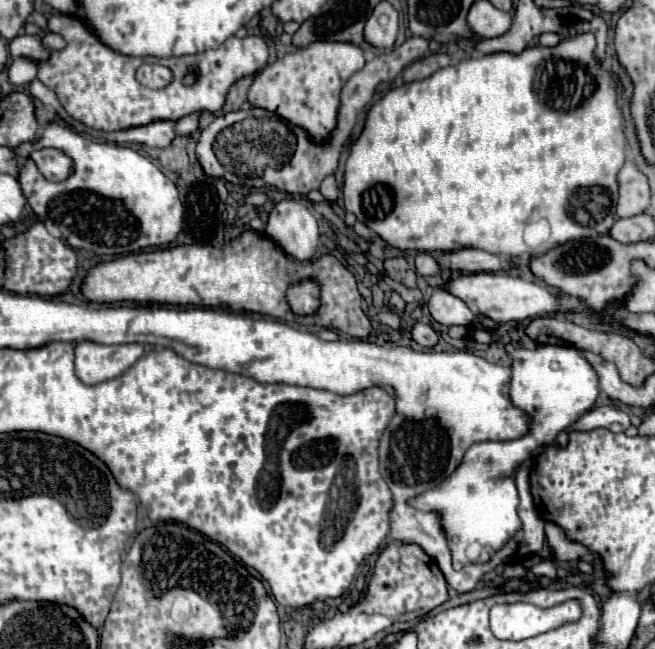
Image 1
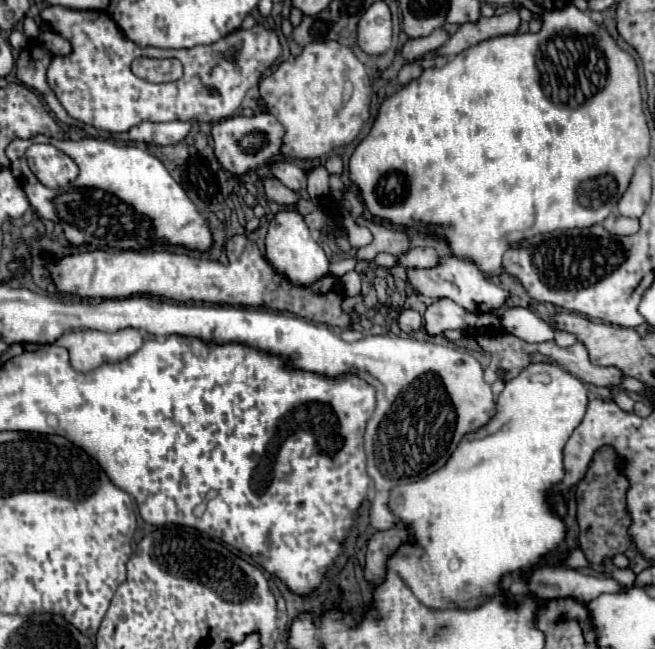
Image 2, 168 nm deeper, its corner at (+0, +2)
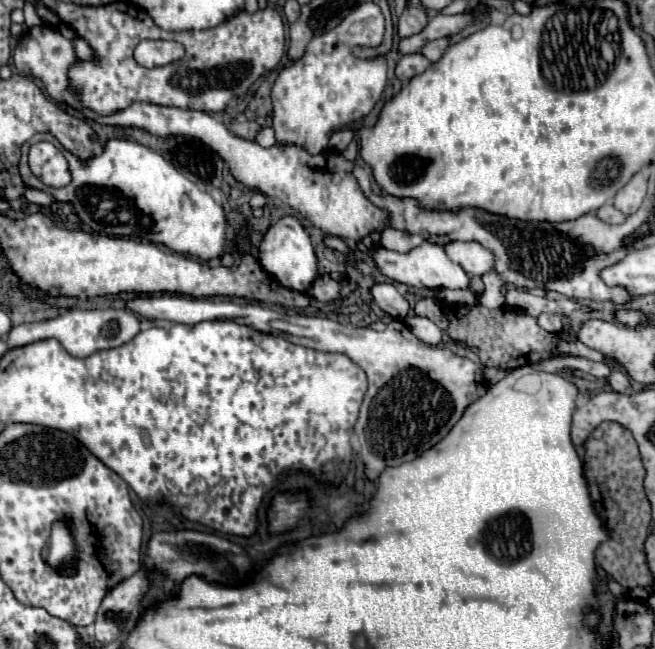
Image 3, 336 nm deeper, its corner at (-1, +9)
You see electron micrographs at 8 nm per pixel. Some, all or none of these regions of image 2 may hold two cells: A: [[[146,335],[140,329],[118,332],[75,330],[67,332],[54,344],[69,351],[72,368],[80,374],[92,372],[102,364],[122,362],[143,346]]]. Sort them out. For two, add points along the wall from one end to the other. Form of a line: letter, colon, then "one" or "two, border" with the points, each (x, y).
A: one

